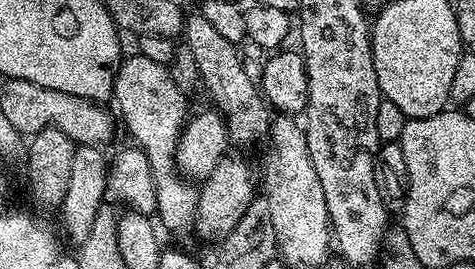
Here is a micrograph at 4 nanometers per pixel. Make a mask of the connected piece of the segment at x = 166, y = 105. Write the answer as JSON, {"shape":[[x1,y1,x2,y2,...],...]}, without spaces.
{"shape":[[137,53,132,57,123,58,119,68,118,76,114,82,113,102,118,102,118,107,122,110,122,119,126,122,126,127,130,130,133,142,148,157,148,165,152,165,152,177,154,178,154,188,156,189,157,218,162,218,161,226,167,227,170,231,182,231,186,227,186,222,193,220,198,214,198,192,199,188,191,180,179,175,178,164,174,161,174,154,178,148,178,137,182,134,182,128,188,118,186,111,187,96,183,95,180,89,176,89,176,81,172,81,169,70,163,64,156,61,148,61,148,57]]}

